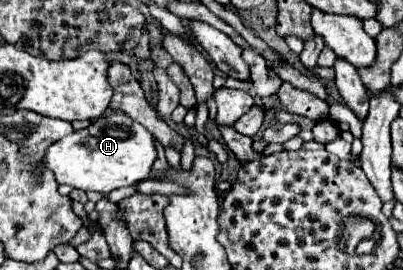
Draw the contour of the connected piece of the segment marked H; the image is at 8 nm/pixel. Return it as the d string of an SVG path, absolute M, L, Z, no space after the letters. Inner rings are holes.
M108 112L84 130L76 130L62 140L50 144L40 162L42 168L52 170L58 184L68 184L78 190L96 190L110 194L114 188L130 186L148 178L156 160L152 134L122 112Z

